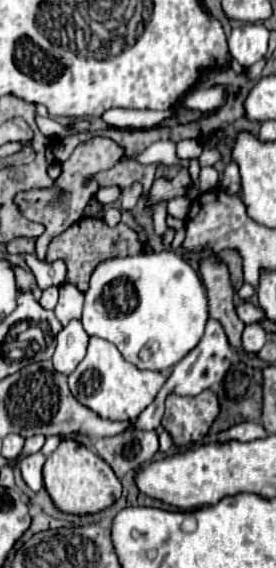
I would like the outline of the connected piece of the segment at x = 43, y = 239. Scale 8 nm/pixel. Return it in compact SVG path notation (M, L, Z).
M94 137L84 141L82 145L76 147L76 151L70 155L70 159L66 163L62 163L62 173L60 177L54 181L52 187L48 189L30 189L30 191L22 191L16 195L16 203L20 205L20 211L24 213L24 217L28 217L30 221L42 223L44 225L44 233L36 239L36 255L40 261L44 261L46 251L50 241L60 235L62 231L66 231L70 225L74 225L76 221L82 219L82 211L88 205L88 201L94 197L96 191L90 191L90 185L86 187L84 181L104 169L110 169L112 165L116 165L122 157L124 149L120 149L112 139L106 137Z

